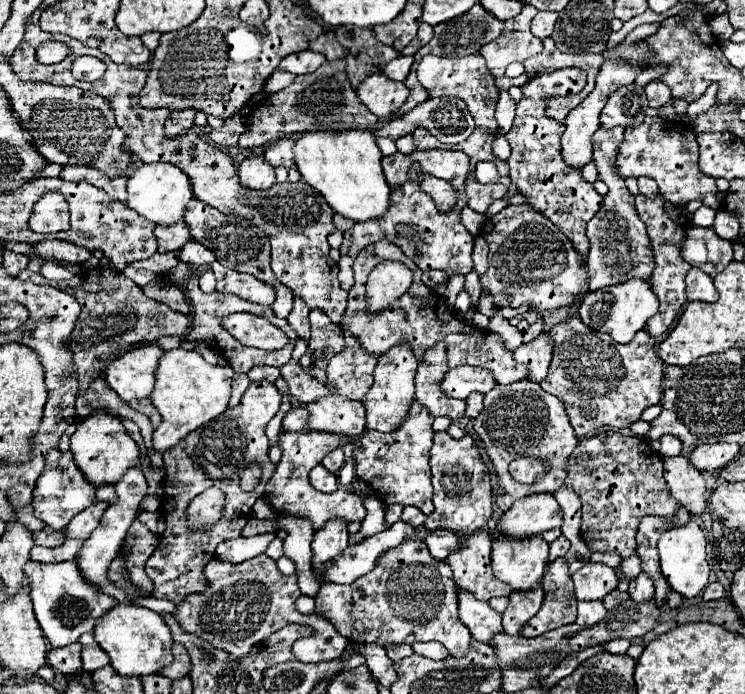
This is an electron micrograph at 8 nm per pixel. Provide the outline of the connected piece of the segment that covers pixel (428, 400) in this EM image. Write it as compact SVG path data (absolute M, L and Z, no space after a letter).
M436 344L436 348L428 350L428 356L418 366L416 372L416 400L432 414L432 416L446 416L450 420L460 420L464 418L466 412L466 402L464 400L454 400L444 394L440 394L438 382L440 376L448 366L444 364L444 344Z

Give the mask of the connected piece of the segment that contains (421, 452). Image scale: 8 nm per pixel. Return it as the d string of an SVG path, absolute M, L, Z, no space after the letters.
M412 404L408 420L400 430L382 434L376 430L366 430L354 448L356 476L366 482L366 486L384 502L384 504L402 504L418 506L424 514L432 512L432 474L430 474L430 448L432 448L432 422L434 418Z

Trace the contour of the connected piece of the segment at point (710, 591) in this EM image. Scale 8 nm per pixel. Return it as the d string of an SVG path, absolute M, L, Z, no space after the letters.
M716 580L716 582L712 582L712 584L708 584L706 586L706 590L702 592L702 598L704 600L718 600L718 598L722 598L724 596L724 588L722 588L722 584Z

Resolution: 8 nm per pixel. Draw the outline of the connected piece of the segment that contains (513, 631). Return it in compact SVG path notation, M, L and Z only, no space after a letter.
M536 588L536 592L512 592L510 594L510 604L506 612L502 614L504 618L504 632L510 636L520 636L522 626L540 610L542 606L542 588Z

